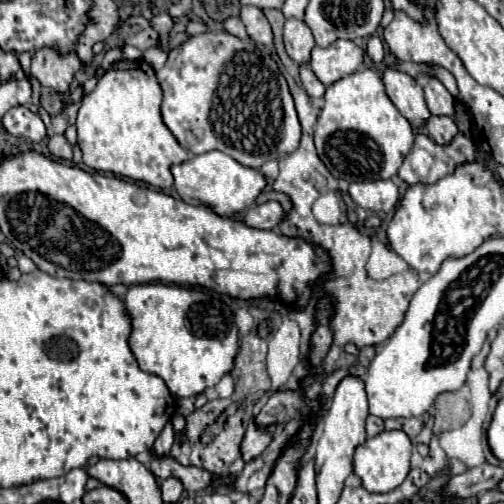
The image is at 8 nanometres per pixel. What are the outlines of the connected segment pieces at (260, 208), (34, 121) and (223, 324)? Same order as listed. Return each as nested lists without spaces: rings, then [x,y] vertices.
[[[270,200],[270,202],[264,202],[264,204],[258,204],[258,206],[250,206],[246,210],[246,216],[244,216],[244,222],[252,228],[262,228],[262,230],[276,230],[278,228],[278,222],[282,218],[284,210],[280,206],[280,202],[276,200]]]
[[[14,106],[6,112],[6,116],[2,118],[2,124],[6,128],[6,132],[14,134],[14,136],[24,136],[30,142],[42,142],[46,140],[46,126],[40,120],[38,114],[30,112],[24,106]]]
[[[136,284],[128,288],[124,308],[132,322],[128,338],[132,354],[140,368],[148,374],[160,376],[174,396],[196,396],[204,392],[204,388],[216,386],[220,378],[232,370],[234,356],[238,354],[238,328],[232,310],[220,298],[176,284]]]

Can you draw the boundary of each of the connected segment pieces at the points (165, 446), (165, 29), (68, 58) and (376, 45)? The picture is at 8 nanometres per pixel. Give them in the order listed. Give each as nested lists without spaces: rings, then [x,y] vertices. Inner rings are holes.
[[[168,422],[168,426],[164,426],[164,430],[160,432],[160,436],[156,438],[156,442],[154,442],[154,454],[156,456],[164,456],[164,454],[168,454],[170,452],[170,448],[172,448],[172,444],[174,444],[174,428],[172,428],[172,422]]]
[[[166,10],[160,12],[160,14],[156,14],[156,16],[152,16],[152,18],[150,18],[150,24],[152,24],[152,28],[154,28],[156,32],[162,34],[162,40],[168,38],[168,34],[170,34],[170,30],[172,30],[172,18],[170,18],[170,14],[168,14]]]
[[[40,48],[32,56],[30,74],[36,76],[44,88],[52,88],[54,92],[68,92],[74,72],[80,66],[82,62],[76,52],[60,54],[52,48]]]
[[[371,36],[366,46],[366,54],[376,64],[384,60],[384,47],[382,40],[377,36]]]

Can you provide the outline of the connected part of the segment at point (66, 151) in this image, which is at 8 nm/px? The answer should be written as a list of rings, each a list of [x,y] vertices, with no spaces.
[[[52,136],[48,140],[48,150],[52,152],[52,156],[56,158],[64,158],[64,160],[72,160],[72,146],[68,144],[68,140],[64,136]]]

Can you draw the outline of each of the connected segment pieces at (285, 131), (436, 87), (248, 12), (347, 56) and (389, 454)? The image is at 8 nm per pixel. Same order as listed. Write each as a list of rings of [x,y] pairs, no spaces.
[[[202,32],[170,50],[166,64],[158,70],[164,92],[162,118],[182,148],[192,154],[220,150],[248,168],[260,168],[268,160],[290,154],[300,144],[300,122],[294,110],[288,84],[270,52],[250,40],[240,40],[228,32]]]
[[[436,78],[428,80],[428,84],[424,86],[424,98],[426,98],[426,106],[432,114],[454,116],[454,98],[440,80],[436,80]]]
[[[242,6],[240,8],[240,18],[250,34],[252,40],[256,40],[258,44],[272,44],[272,30],[270,30],[270,24],[264,16],[264,12],[256,6]]]
[[[336,40],[334,44],[312,50],[310,68],[326,86],[356,72],[364,64],[364,48],[352,40]]]
[[[386,430],[374,438],[368,438],[362,446],[356,448],[354,454],[354,472],[362,478],[364,488],[370,492],[388,492],[400,486],[410,472],[410,454],[412,442],[404,434],[404,430]]]

